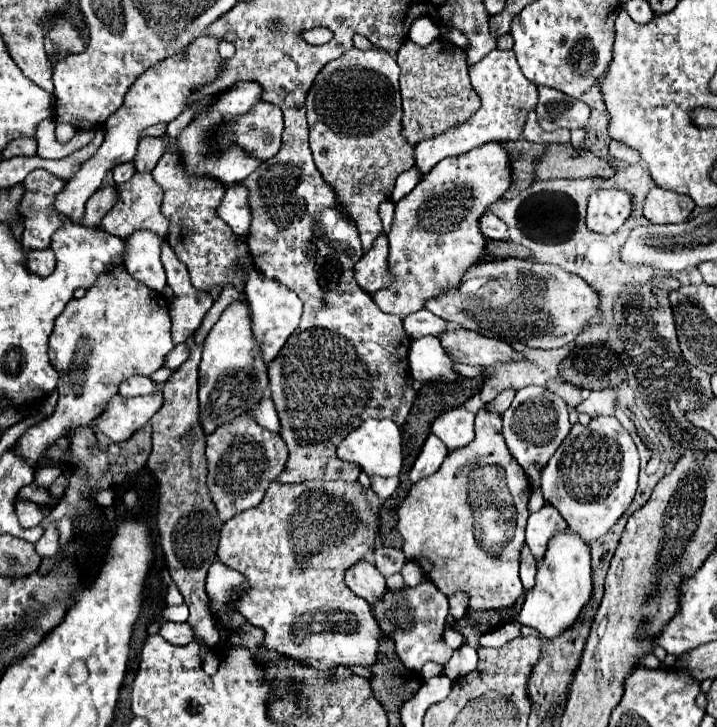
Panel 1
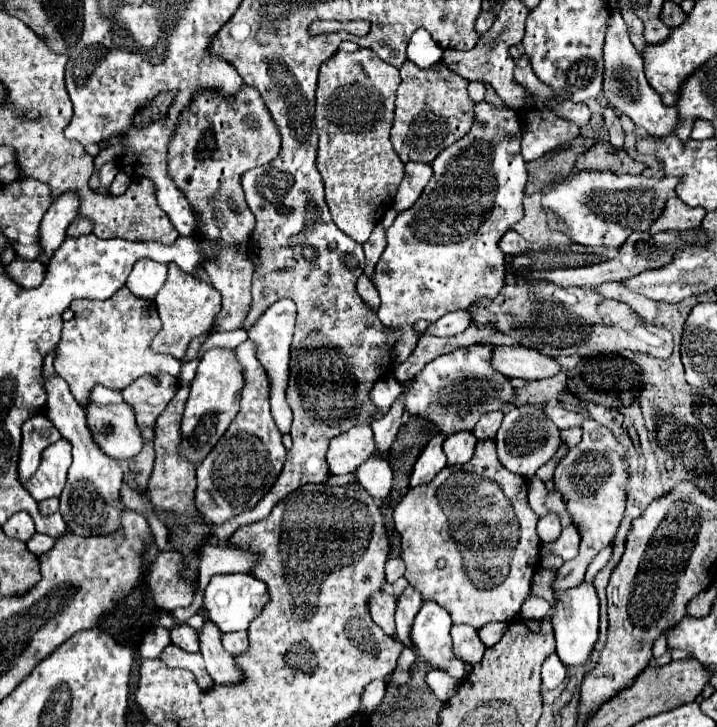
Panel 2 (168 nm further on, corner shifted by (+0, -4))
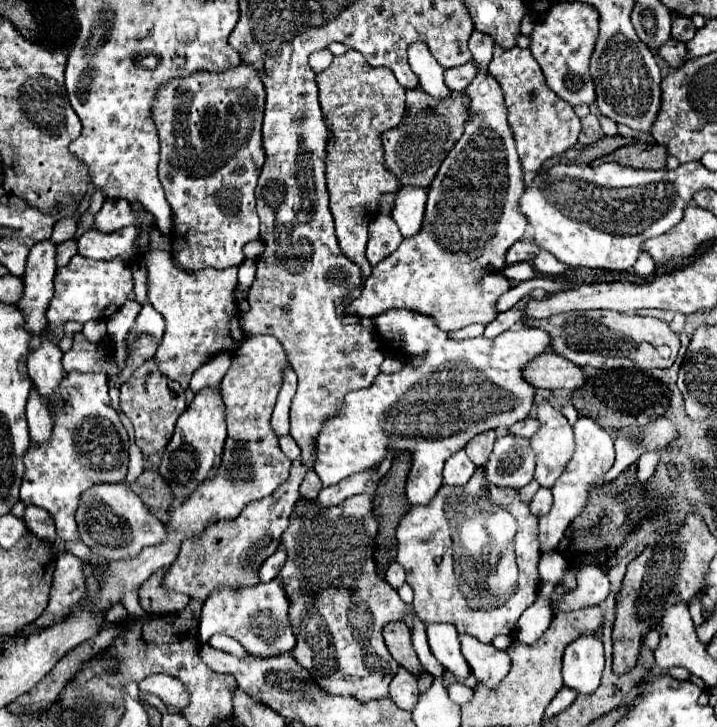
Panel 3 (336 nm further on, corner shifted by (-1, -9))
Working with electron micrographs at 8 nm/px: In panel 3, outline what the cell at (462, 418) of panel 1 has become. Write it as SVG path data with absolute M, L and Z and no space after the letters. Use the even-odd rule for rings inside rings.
M459 450L457 454L453 454L443 470L443 484L447 486L465 486L469 482L469 478L475 472L475 464L467 458L465 450Z

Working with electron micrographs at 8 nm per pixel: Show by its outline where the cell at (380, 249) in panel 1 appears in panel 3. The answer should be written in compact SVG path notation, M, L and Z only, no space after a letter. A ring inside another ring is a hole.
M377 216L369 224L369 242L367 242L367 260L371 266L377 266L383 258L387 258L391 252L397 250L397 246L403 242L401 232L393 218Z

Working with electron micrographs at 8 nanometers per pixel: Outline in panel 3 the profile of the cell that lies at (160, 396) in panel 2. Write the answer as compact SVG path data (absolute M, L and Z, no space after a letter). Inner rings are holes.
M155 358L147 360L143 366L139 366L131 374L131 378L125 384L121 384L119 390L121 390L121 398L119 398L121 412L131 420L131 424L135 428L135 444L141 448L143 456L151 456L151 454L163 450L169 444L169 438L173 436L177 418L187 410L185 390L177 382L173 382L171 378L165 378L165 374L161 374Z

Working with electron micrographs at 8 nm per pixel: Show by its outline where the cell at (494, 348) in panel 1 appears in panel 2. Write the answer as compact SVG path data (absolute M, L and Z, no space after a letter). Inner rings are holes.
M494 345L492 367L506 377L520 377L526 381L554 377L560 371L560 365L552 357L524 345Z

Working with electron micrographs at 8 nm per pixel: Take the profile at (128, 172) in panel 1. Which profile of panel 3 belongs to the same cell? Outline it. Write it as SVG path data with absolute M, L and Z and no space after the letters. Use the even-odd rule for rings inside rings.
M107 200L93 220L93 230L113 232L123 226L155 226L155 218L147 212L133 212L125 200Z

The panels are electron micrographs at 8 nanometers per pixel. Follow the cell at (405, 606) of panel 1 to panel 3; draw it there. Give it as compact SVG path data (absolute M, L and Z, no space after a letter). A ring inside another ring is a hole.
M429 624L427 638L433 656L445 666L445 670L453 672L457 678L467 678L471 674L459 644L459 634L453 624Z

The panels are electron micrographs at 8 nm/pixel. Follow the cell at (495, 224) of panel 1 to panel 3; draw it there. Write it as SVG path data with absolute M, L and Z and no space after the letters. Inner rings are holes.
M519 240L519 242L515 242L515 244L509 248L509 252L507 252L507 264L531 262L537 252L539 252L539 248L537 248L533 242Z

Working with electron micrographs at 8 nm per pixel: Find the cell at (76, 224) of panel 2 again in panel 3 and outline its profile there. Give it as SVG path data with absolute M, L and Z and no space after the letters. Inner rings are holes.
M67 240L63 244L57 246L57 254L55 254L55 262L57 262L57 268L61 266L67 266L67 262L77 254L77 242L75 240Z

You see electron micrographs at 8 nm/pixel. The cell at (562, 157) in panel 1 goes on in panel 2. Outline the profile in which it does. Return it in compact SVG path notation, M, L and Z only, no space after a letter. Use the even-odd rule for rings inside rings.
M596 143L594 147L590 147L586 153L582 153L576 159L574 173L582 171L582 169L612 171L616 175L622 175L622 173L638 175L646 169L646 165L632 161L622 149L614 149L610 143Z

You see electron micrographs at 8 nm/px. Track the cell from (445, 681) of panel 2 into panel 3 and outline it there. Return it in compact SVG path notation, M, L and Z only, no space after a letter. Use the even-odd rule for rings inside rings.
M459 682L451 684L447 690L449 690L451 700L457 702L457 704L467 704L471 700L471 696L473 696L473 690L467 688L467 686L463 686L463 684L459 684Z

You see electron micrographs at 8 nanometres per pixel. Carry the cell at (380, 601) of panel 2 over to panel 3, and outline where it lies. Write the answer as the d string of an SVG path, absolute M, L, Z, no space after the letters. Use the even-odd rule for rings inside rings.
M393 622L393 624L385 626L383 636L385 636L385 642L387 642L391 656L399 662L399 666L409 670L415 678L419 678L423 668L419 664L419 658L415 654L413 644L411 644L411 632L409 632L407 624L405 622Z

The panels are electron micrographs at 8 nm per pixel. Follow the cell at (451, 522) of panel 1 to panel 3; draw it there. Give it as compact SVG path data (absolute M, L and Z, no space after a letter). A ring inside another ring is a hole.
M477 468L477 472L473 474L473 478L469 480L467 486L463 488L449 488L449 486L441 486L441 490L435 494L433 502L429 502L427 506L413 506L409 510L409 514L405 514L405 518L399 522L397 528L397 562L405 568L407 572L407 584L413 588L415 598L413 598L413 610L419 616L419 620L423 624L433 624L433 622L449 622L457 628L459 634L469 634L473 638L477 638L483 644L491 644L491 640L497 634L513 634L515 624L519 620L519 616L523 614L523 610L527 610L535 598L537 598L537 590L539 590L539 572L537 572L537 564L541 558L541 550L539 550L539 542L537 542L537 516L531 514L529 506L523 504L519 500L519 492L511 490L511 488L497 488L497 486L487 486L485 482L485 472L483 468ZM477 498L487 498L493 504L497 504L499 508L503 508L505 512L509 512L515 522L517 522L517 530L513 540L507 546L495 546L497 540L491 540L493 546L489 546L489 562L487 562L487 584L479 584L485 586L485 604L471 608L467 604L467 600L463 598L463 594L459 592L457 586L457 578L455 578L455 558L453 558L453 536L451 536L451 522L445 516L447 512L457 512L457 508L463 508L463 502L467 500L477 500Z

